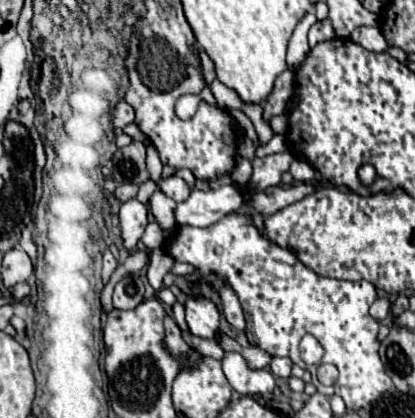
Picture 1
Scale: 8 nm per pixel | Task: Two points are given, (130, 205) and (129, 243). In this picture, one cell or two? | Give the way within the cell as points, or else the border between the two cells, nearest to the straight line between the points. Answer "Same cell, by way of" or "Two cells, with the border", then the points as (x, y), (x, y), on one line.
Same cell, by way of (129, 224)

